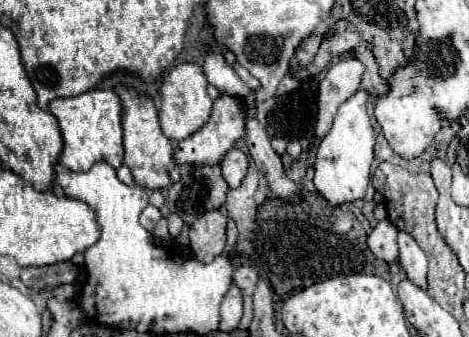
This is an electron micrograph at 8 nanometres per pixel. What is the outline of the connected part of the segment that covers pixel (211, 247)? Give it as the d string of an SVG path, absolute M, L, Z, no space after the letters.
M219 210L205 212L205 216L197 218L191 224L191 232L189 232L191 250L199 262L207 264L223 252L225 224L227 224L227 218Z

